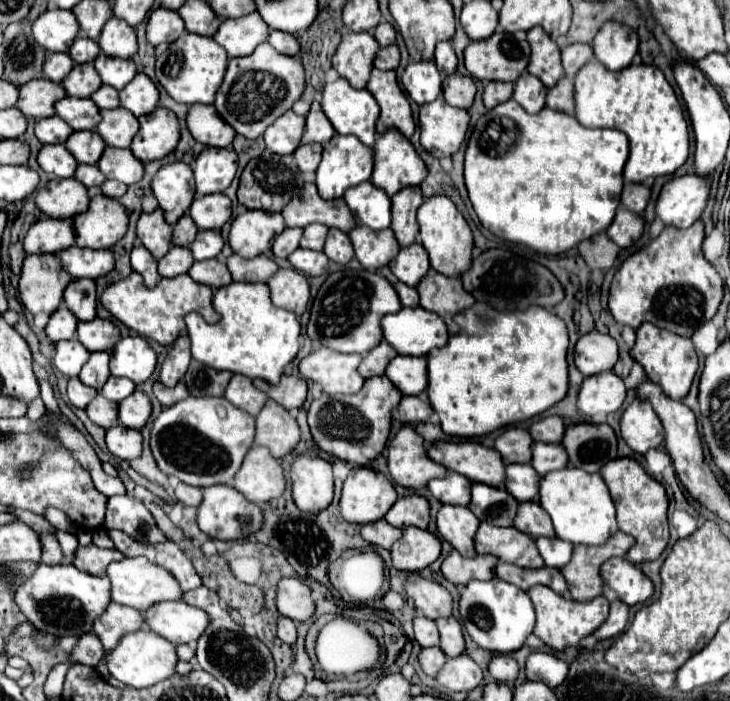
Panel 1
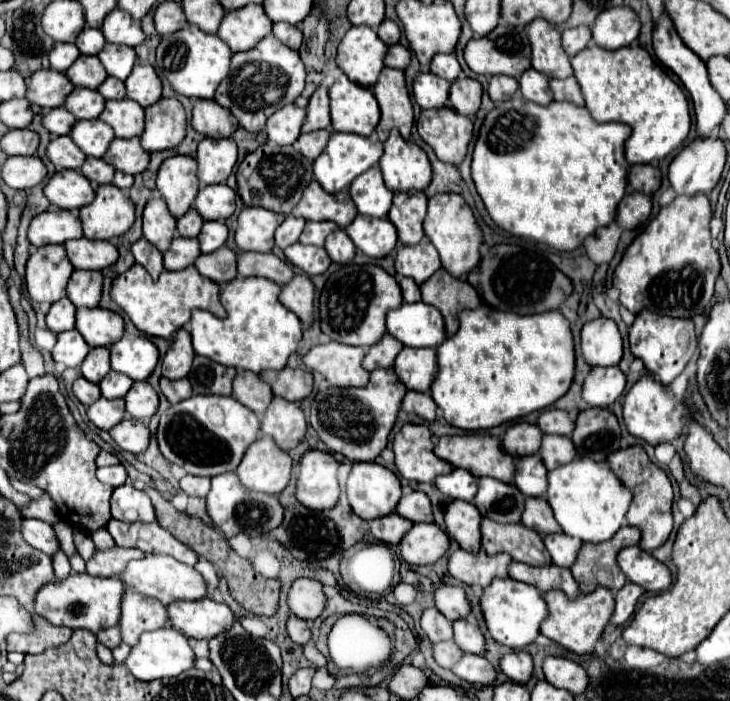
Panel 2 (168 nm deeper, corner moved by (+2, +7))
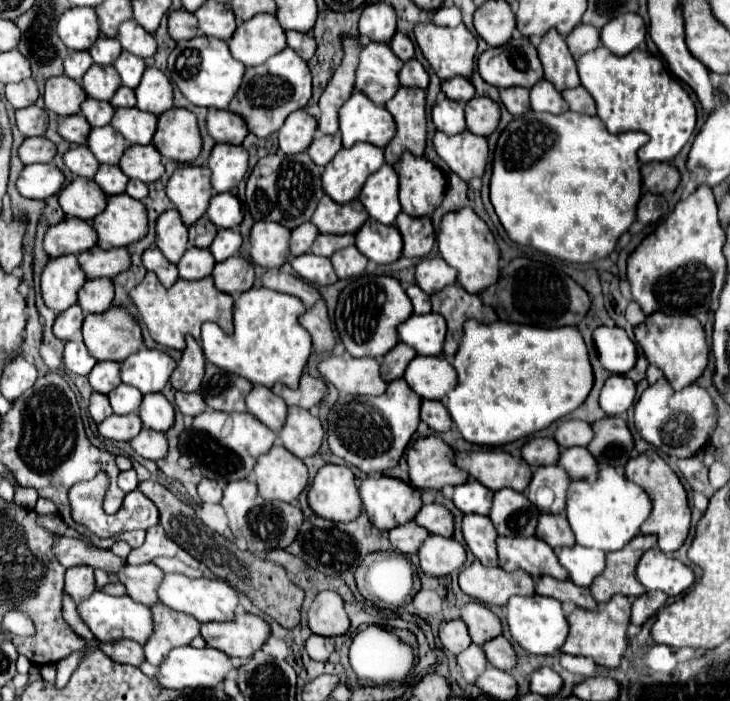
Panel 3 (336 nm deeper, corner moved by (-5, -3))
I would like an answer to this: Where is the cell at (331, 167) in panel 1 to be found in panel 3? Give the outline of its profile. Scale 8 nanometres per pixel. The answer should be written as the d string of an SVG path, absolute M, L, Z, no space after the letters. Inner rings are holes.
M359 142L351 148L341 148L335 158L325 166L323 170L323 190L337 202L337 204L347 204L351 202L353 198L357 198L357 194L361 192L365 180L377 172L381 166L383 166L383 150L373 146L373 144L365 144L365 142Z

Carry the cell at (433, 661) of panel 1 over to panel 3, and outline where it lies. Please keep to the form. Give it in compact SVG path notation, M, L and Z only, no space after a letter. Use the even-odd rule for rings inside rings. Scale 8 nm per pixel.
M471 644L467 650L457 654L457 664L459 664L461 676L473 684L477 680L479 672L483 672L483 668L487 668L487 658L483 656L483 650L477 644Z

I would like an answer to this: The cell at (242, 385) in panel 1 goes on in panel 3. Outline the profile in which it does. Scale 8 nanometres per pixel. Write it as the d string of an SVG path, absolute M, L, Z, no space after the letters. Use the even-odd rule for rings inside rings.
M255 384L247 394L245 402L247 412L259 418L269 430L279 432L279 428L283 428L283 420L287 418L287 404L283 402L283 398L275 396L269 388Z

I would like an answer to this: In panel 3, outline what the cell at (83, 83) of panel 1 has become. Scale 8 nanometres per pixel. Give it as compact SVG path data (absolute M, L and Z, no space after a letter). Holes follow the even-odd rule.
M93 64L81 78L81 86L87 92L87 96L95 100L111 100L111 96L121 86L121 80L113 66Z

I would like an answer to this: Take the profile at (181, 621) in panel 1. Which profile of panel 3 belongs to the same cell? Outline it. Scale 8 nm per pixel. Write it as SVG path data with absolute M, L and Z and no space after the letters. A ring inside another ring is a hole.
M235 614L233 620L225 622L205 622L199 634L205 638L207 646L225 652L227 656L237 656L247 660L251 652L259 650L269 636L269 626L263 618L253 614Z

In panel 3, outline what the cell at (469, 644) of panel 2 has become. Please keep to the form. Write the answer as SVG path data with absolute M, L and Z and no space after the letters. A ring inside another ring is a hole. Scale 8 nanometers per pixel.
M497 636L497 638L489 640L489 642L483 642L481 650L485 652L487 662L491 666L499 668L499 670L507 670L509 672L515 666L515 652L513 652L509 640L503 638L503 636Z

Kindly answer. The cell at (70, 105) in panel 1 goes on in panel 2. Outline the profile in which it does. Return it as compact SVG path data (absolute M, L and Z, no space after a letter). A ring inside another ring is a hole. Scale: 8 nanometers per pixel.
M74 88L72 94L66 98L64 108L70 110L76 118L98 118L104 110L104 98L100 98L98 90L90 88Z

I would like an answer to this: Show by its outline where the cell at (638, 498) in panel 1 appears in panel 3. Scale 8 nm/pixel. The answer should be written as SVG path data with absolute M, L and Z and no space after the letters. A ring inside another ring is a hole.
M647 450L643 454L637 454L635 458L631 458L625 464L625 476L631 482L635 482L637 486L641 486L649 494L649 498L653 502L651 516L643 522L641 532L657 536L659 550L665 552L665 554L671 554L677 548L681 548L681 544L685 542L685 538L689 534L691 510L689 510L689 504L687 504L687 492L683 488L683 484L679 482L677 474L667 466L667 462L655 450Z

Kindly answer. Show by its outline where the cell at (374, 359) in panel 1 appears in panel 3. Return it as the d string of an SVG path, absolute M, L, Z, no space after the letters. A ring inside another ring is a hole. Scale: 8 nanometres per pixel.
M399 342L393 350L389 350L383 360L381 360L381 378L391 382L391 380L397 380L403 376L407 364L415 358L415 350L413 348L407 348L407 344Z

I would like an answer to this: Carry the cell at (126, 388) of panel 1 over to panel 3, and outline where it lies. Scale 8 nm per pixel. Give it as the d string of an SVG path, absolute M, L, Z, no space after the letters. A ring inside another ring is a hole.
M119 384L111 394L109 394L109 402L115 414L129 414L129 412L137 412L139 404L141 404L143 394L137 388L131 388L129 384Z

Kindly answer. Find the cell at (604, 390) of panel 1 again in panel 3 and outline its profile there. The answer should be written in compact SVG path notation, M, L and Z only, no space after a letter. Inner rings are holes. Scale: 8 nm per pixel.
M609 376L601 388L599 406L607 416L623 414L635 402L635 382L627 376Z

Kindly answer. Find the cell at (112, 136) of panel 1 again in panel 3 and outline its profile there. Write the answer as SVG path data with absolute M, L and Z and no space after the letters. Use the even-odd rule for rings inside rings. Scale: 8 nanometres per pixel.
M117 108L111 126L123 134L129 144L151 144L157 128L157 116L139 108Z

